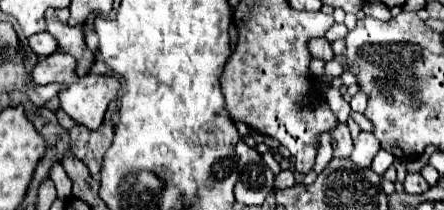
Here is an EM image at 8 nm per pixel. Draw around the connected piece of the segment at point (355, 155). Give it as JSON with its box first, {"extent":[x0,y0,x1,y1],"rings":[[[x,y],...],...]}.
{"extent":[351,131,381,169],"rings":[[[361,131],[361,135],[355,139],[355,149],[351,153],[351,161],[359,167],[359,169],[367,169],[375,157],[375,153],[381,147],[377,145],[377,137],[373,133],[365,133]]]}

